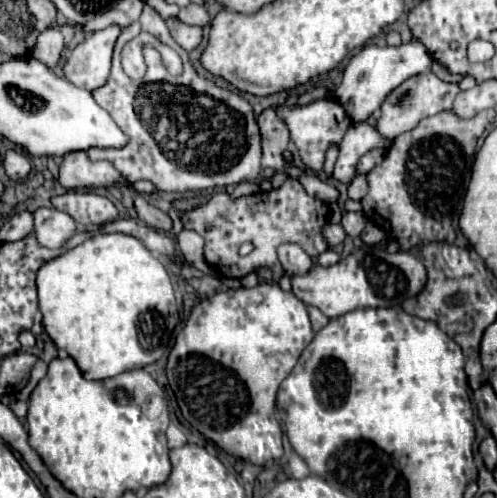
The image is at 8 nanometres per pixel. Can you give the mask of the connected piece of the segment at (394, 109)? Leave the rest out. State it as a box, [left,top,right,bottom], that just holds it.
[377,72,459,140]

